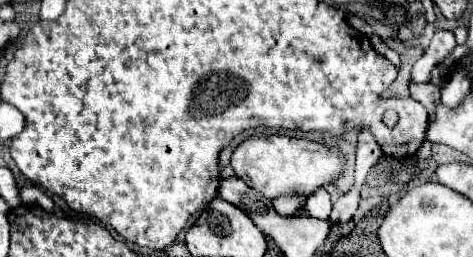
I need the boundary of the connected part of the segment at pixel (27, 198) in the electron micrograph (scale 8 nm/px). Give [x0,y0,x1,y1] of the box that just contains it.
[19,186,53,212]

